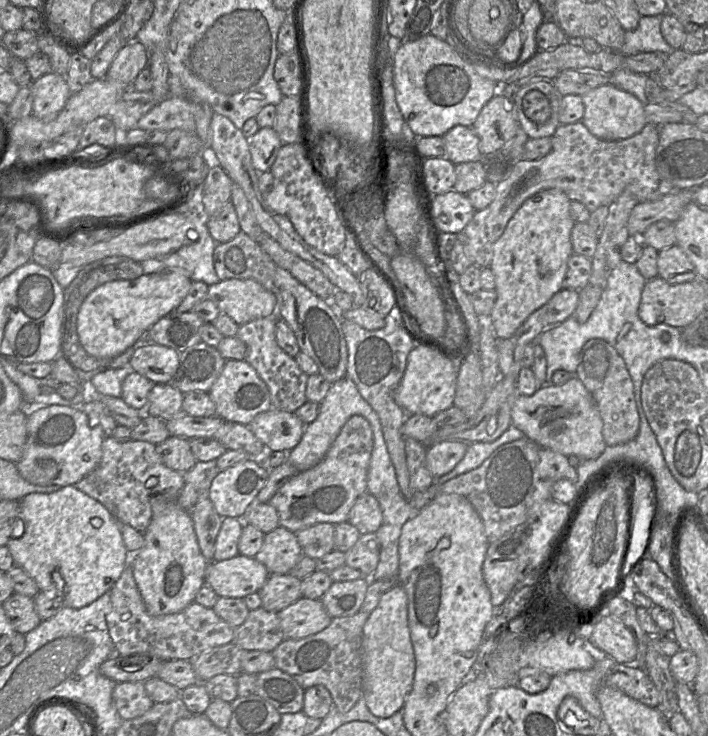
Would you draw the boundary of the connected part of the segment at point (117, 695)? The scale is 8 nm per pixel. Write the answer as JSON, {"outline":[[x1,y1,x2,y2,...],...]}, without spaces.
{"outline":[[144,682,117,683,112,692,112,700,123,720,142,716,154,705,145,690]]}

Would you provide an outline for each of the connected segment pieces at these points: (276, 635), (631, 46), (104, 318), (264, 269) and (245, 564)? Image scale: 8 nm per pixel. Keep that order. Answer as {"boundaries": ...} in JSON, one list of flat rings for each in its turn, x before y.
{"boundaries":[[[262,607,249,611,245,621,234,628,233,643,246,651,272,652,284,639,276,612]],[[641,16,635,30,625,31,624,44,619,52,624,56,644,52,670,54,674,49,666,42,660,30,663,16]],[[166,269,96,287,83,301,77,317,77,333,82,347,96,358,119,356,144,336,155,322,175,310,191,282,182,269]],[[245,232,227,242,217,243,213,262,220,280,252,279,272,292,276,264,259,242]],[[238,554,209,563,205,583,219,597,243,598,259,591,269,576,267,568,255,557]]]}

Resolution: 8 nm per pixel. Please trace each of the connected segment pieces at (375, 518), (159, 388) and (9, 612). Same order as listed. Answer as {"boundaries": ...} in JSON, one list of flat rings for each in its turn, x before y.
{"boundaries":[[[369,492,359,496,350,510,348,522,361,534,376,533,383,522,378,500]],[[168,383,153,384,148,394,144,415,167,420,184,413,182,411,183,394]],[[13,593,1,605,16,633,25,635,41,623,31,597]]]}

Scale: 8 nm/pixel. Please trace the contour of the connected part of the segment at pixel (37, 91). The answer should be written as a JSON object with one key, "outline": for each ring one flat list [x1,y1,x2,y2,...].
{"outline":[[54,72,32,81,32,115,41,120,51,120,65,107,71,96,66,77]]}

